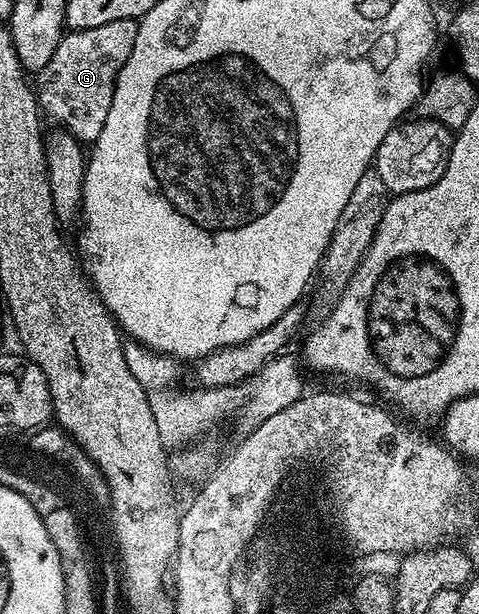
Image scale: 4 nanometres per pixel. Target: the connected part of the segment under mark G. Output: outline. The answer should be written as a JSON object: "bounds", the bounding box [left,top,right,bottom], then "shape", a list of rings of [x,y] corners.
{"bounds":[36,20,138,142],"shape":[[[121,20],[120,22],[104,22],[104,26],[92,26],[79,32],[70,30],[63,35],[42,71],[37,73],[36,95],[39,109],[47,117],[55,120],[57,127],[63,132],[71,132],[79,142],[92,142],[100,138],[100,130],[104,130],[104,122],[108,122],[108,110],[112,106],[114,83],[124,70],[124,62],[128,62],[128,54],[132,54],[132,46],[136,46],[138,20]]]}

